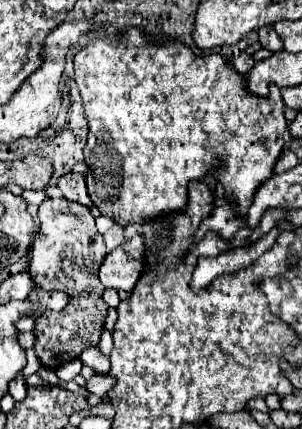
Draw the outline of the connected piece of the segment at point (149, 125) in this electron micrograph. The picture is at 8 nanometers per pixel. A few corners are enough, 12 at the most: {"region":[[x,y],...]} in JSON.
{"region":[[140,28],[74,56],[86,186],[118,224],[216,176],[244,216],[284,100]]}

